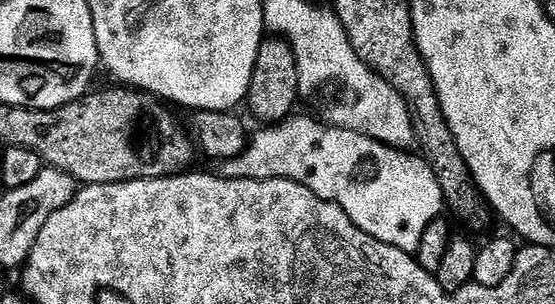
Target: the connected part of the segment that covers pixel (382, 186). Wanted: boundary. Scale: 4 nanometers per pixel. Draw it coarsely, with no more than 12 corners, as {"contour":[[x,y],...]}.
{"contour":[[317,123],[267,126],[224,179],[291,179],[401,251],[444,204],[418,153]]}

